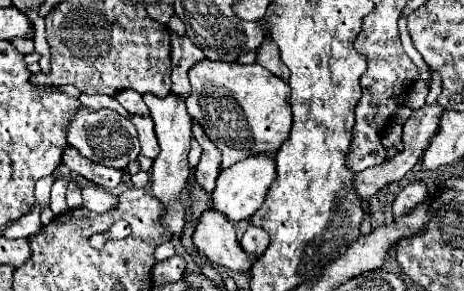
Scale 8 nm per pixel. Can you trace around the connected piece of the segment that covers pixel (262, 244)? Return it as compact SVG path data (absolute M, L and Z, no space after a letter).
M249 226L239 244L241 244L241 248L243 248L245 252L249 252L251 256L255 256L255 254L261 256L261 252L265 252L265 248L269 246L269 234L267 234L263 228Z

